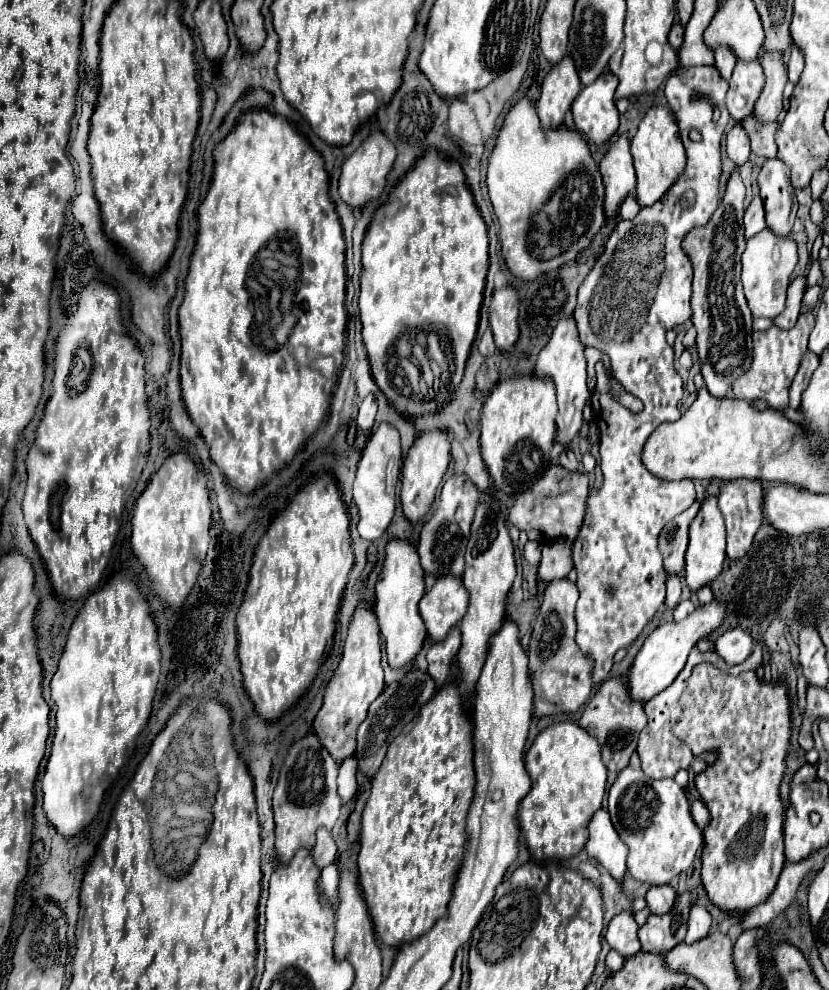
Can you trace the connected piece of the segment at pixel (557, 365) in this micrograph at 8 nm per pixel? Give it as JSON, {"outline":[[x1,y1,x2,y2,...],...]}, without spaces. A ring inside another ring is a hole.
{"outline":[[573,317,561,319,561,323,557,323,557,327,553,329,553,335,549,337,547,345,541,349,539,357,537,357,537,365,535,365,535,375,541,377,551,377,557,389,557,405,559,405,559,413,557,413,557,437,555,441,559,443,569,443,581,429,583,419,581,413,585,409,585,405,589,403,591,391,587,389,587,359,585,359,585,347,579,341,579,333,577,333,577,323]]}

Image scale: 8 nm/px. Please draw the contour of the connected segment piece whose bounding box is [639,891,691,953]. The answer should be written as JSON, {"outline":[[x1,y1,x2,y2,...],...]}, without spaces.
{"outline":[[679,893,671,911,665,915,649,915,647,923,639,929,641,951,667,953,685,937,685,925,691,911,691,893]]}

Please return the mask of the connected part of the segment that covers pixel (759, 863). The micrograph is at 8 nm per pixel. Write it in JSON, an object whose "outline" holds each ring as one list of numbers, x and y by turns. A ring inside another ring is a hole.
{"outline":[[699,665,685,693,681,695,677,707,671,713,671,731,685,743,693,755,707,751,715,753,715,763,695,777,695,789,701,795,703,803,709,809,711,821,703,829,703,887,709,899,723,911,747,911,763,903,785,865,783,855,783,801,779,787,785,775,785,759,791,747,791,699,783,685,785,677,779,683,769,683,757,678,754,671,743,672,736,677,720,677,720,670,712,665]]}

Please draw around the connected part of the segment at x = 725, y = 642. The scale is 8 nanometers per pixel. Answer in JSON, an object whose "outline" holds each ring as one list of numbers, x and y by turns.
{"outline":[[741,627,729,629,725,635,721,635,715,643,715,653,717,657,727,665,739,665,743,663,753,649,753,639,749,631,743,631]]}

